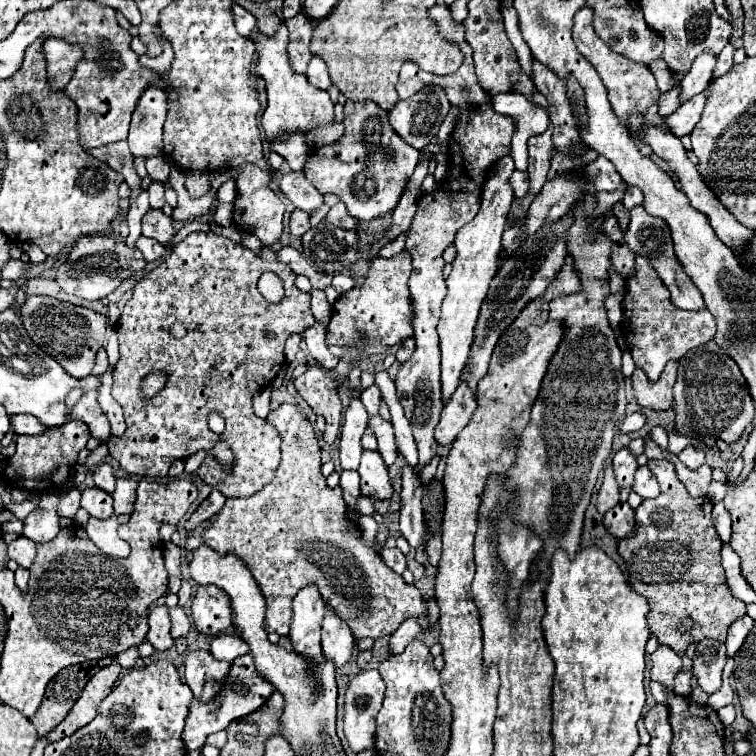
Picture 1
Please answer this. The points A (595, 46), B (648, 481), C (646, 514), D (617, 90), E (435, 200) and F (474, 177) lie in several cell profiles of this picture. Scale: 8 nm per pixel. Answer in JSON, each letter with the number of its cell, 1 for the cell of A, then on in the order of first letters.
{"A":1,"B":2,"C":3,"D":1,"E":4,"F":4}

